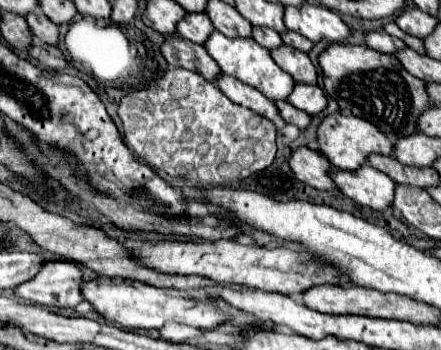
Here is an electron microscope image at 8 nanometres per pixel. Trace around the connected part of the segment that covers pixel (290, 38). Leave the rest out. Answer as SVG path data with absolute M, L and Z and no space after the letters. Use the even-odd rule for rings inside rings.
M283 32L281 40L283 40L283 44L289 44L301 52L309 52L313 48L313 42L309 42L305 36L301 36L297 32Z

